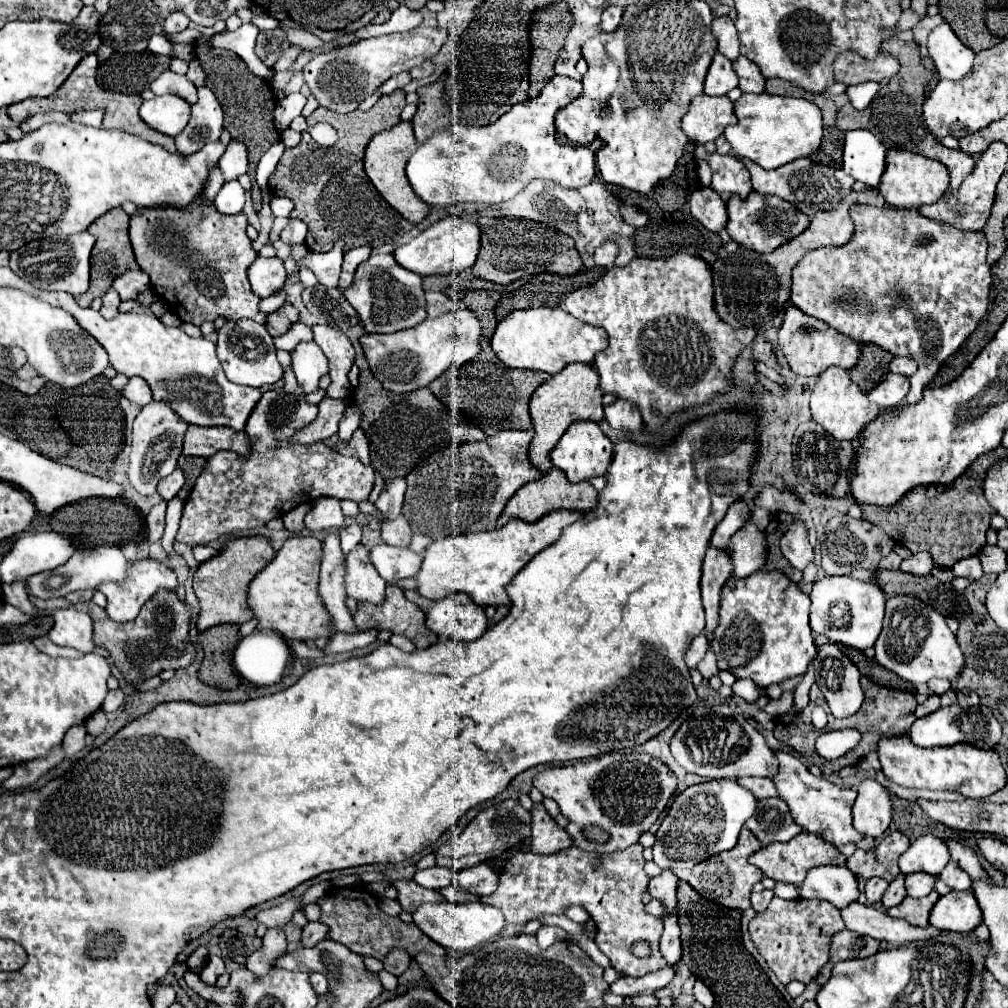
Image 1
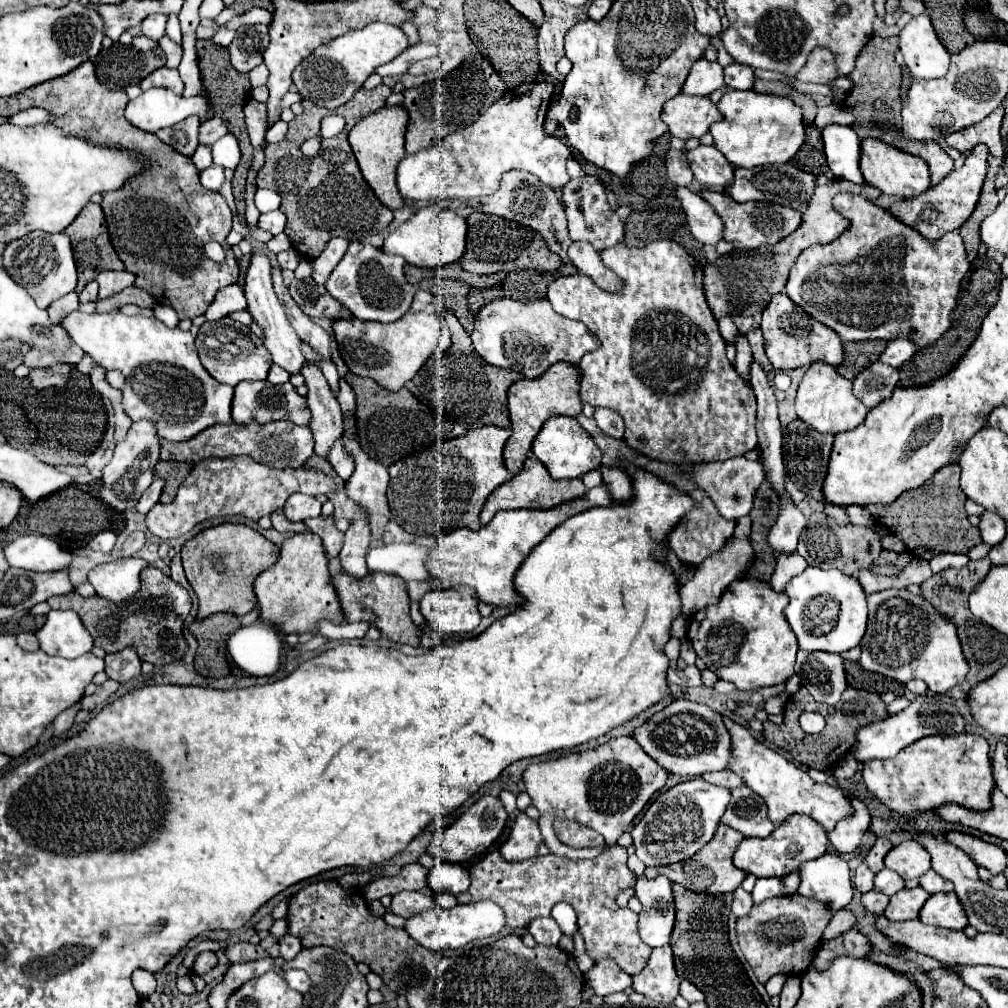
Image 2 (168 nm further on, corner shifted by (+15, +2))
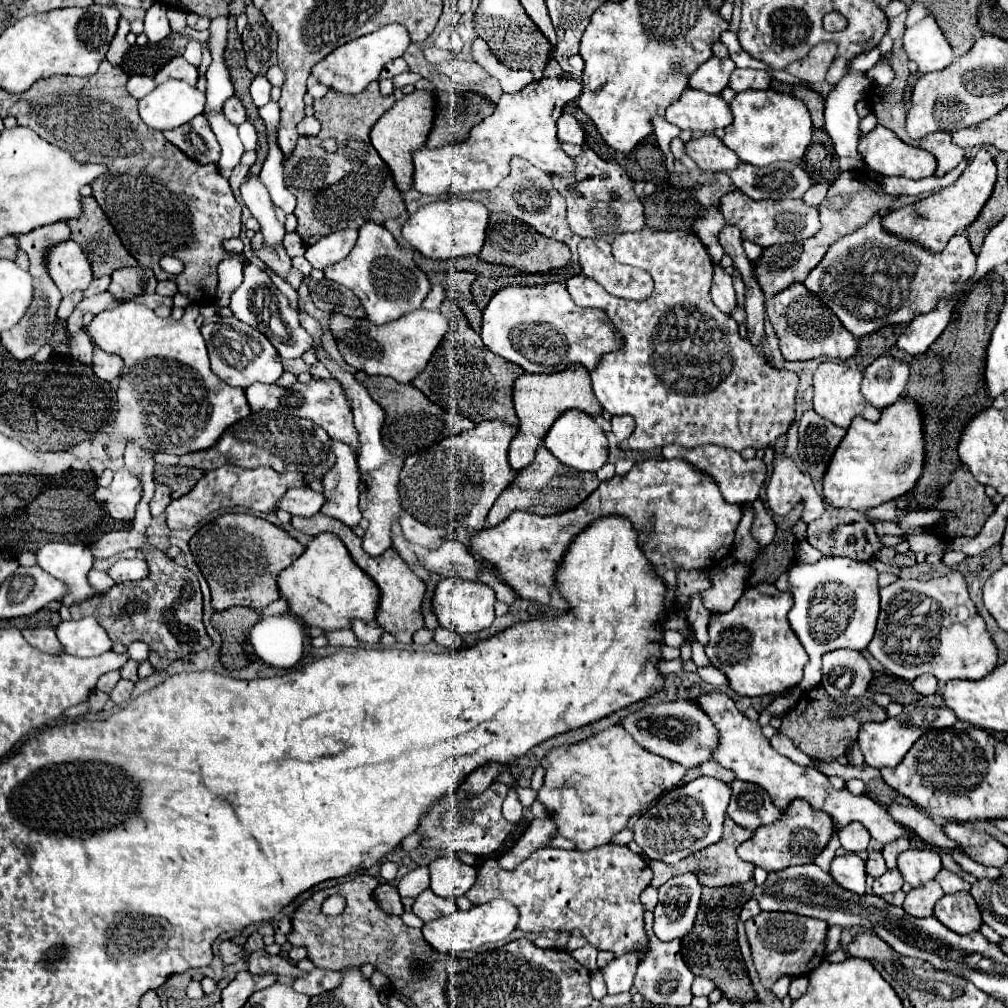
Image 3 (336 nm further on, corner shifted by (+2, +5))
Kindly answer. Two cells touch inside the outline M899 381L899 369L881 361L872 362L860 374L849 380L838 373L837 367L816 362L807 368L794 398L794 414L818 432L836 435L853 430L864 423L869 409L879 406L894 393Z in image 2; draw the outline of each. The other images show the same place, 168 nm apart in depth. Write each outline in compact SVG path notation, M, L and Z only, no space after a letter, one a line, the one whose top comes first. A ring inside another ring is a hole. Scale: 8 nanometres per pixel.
M881 361L872 362L853 380L853 394L871 409L894 393L899 381L899 369Z
M816 362L807 368L794 398L794 414L818 432L836 435L864 423L869 409L853 394L853 380L838 373L837 367Z

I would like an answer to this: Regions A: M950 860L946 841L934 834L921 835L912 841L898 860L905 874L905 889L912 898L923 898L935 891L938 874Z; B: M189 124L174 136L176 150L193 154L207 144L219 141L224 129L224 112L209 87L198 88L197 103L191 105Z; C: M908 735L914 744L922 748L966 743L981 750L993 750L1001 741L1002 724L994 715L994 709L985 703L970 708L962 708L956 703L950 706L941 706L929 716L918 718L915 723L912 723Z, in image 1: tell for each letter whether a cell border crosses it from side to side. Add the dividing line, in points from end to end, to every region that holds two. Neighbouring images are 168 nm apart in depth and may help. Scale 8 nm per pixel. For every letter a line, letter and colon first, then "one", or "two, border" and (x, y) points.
A: two, border (905, 874), (925, 871), (928, 874), (937, 875)
B: one
C: one

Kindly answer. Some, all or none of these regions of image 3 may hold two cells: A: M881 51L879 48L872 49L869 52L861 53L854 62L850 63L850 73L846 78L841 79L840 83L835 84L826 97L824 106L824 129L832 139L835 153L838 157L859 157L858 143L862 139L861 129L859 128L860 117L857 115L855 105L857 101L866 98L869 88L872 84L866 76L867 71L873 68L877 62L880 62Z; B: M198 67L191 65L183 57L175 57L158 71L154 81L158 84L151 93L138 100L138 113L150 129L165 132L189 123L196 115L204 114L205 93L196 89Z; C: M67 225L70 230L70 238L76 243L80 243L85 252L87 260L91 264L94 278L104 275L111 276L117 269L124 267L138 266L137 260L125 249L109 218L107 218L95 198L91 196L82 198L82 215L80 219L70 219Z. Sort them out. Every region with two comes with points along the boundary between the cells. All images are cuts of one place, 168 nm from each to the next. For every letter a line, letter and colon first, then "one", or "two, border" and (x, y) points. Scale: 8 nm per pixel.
A: one
B: two, border (158, 84), (168, 79), (179, 79), (194, 87)
C: one

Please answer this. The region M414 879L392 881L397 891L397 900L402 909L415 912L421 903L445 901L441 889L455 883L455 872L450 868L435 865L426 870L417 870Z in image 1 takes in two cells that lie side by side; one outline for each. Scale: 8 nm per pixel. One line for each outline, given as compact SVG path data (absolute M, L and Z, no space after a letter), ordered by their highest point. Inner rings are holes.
M435 865L426 870L417 870L414 880L423 888L441 890L455 883L455 872L450 868Z
M405 878L396 879L392 881L397 891L397 900L402 906L402 909L407 912L415 912L416 908L421 903L435 903L445 901L445 896L441 894L440 890L432 890L423 888L420 884L417 884L414 879Z

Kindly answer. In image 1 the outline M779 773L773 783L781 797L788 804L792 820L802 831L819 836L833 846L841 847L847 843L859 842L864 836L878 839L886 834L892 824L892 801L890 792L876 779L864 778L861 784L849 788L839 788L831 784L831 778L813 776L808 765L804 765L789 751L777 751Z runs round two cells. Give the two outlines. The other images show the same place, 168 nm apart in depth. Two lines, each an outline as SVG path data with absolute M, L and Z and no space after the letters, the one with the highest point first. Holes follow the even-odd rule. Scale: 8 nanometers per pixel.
M777 751L776 759L779 761L779 773L776 773L773 783L781 797L788 804L792 820L802 831L819 836L833 846L841 847L847 843L859 842L864 835L853 827L852 806L857 798L855 787L839 788L831 784L831 778L813 776L808 765L804 765L789 751Z
M864 778L855 789L858 795L852 806L853 827L866 837L880 840L892 824L890 792L871 778Z

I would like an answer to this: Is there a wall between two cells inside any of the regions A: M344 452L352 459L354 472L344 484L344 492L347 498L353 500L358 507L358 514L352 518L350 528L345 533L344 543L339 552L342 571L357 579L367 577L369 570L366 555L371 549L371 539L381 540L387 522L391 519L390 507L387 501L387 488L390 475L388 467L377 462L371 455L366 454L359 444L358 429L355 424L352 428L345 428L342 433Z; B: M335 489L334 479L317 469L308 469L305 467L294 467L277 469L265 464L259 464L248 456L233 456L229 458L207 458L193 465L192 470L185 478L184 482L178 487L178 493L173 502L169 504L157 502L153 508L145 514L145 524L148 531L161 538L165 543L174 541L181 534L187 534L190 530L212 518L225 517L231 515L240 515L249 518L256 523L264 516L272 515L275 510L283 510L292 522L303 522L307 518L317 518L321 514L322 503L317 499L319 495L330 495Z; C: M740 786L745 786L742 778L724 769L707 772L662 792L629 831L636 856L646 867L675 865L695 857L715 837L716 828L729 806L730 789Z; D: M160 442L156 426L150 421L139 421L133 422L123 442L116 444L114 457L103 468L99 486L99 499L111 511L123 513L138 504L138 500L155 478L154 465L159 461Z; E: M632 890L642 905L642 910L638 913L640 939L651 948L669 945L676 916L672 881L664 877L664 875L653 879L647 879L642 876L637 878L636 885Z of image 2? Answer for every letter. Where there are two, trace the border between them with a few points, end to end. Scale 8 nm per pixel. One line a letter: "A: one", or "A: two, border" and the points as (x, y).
A: two, border (360, 508), (363, 508), (368, 513), (371, 538)
B: two, border (316, 497), (306, 493), (294, 492), (281, 509)
C: two, border (700, 777), (709, 783), (729, 789)
D: one
E: one

